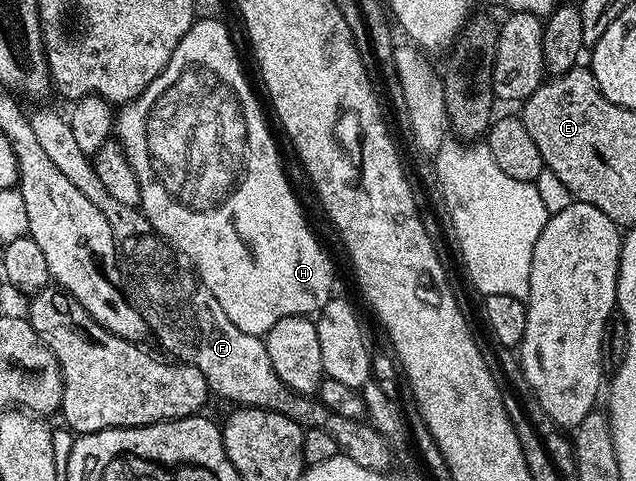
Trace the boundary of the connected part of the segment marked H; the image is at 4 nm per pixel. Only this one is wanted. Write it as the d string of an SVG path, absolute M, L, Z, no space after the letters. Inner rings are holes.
M196 19L185 34L185 38L177 42L177 50L173 50L173 58L169 58L165 70L161 70L161 74L157 74L157 78L153 78L153 82L145 86L145 90L137 99L130 100L118 109L113 120L113 132L123 147L125 158L129 158L129 166L133 166L133 174L137 174L137 182L141 186L138 207L150 224L150 231L170 242L181 254L185 254L185 258L189 258L199 282L209 288L210 293L217 298L218 304L238 329L243 330L245 334L263 338L266 337L267 331L277 326L277 322L281 322L281 318L316 313L332 299L331 260L323 253L318 238L311 233L311 228L303 217L303 208L299 205L286 174L283 173L283 164L279 161L279 148L271 137L271 128L263 117L263 108L259 105L246 74L243 73L243 64L235 53L235 44L223 23L222 19Z

